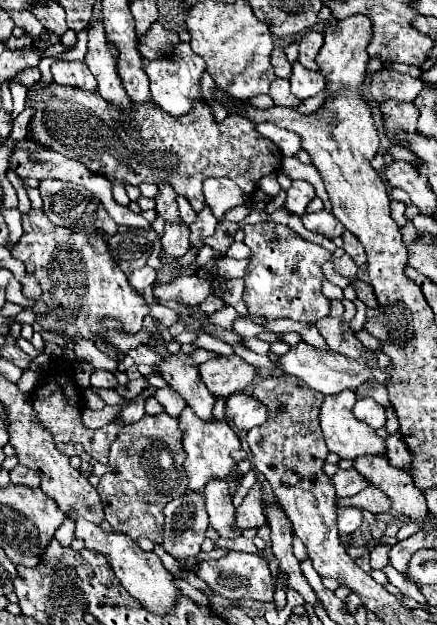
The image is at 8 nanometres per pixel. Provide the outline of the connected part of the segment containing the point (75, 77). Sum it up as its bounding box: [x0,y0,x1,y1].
[53,61,97,89]

